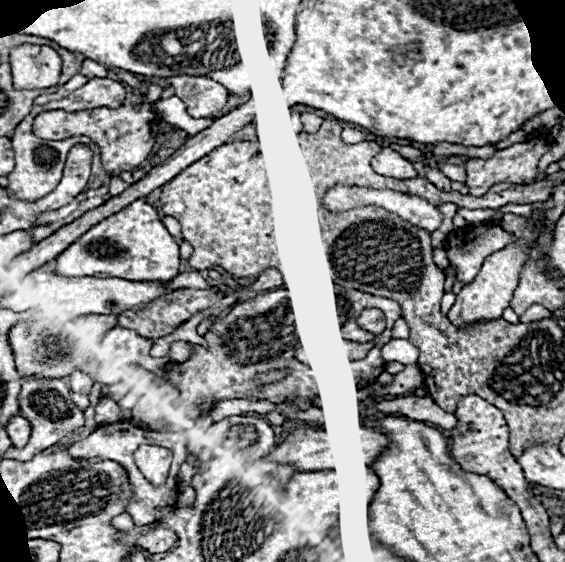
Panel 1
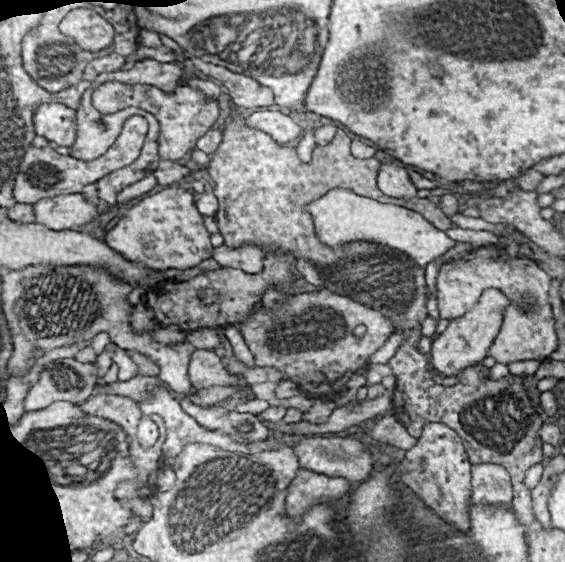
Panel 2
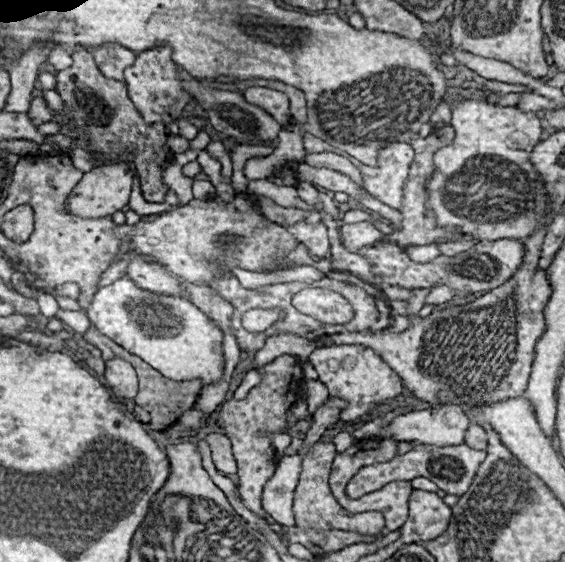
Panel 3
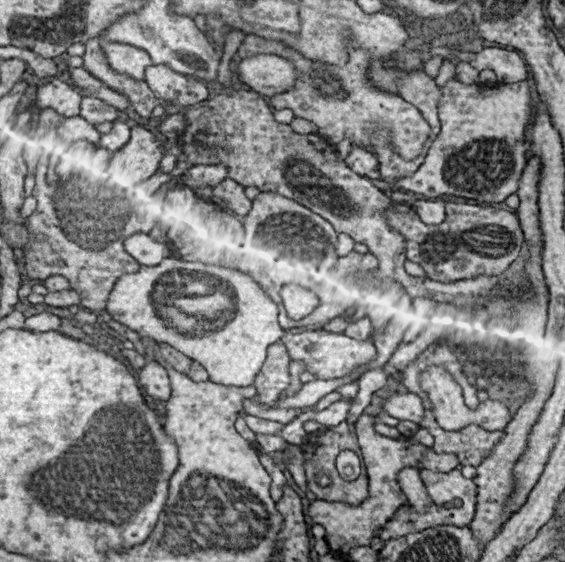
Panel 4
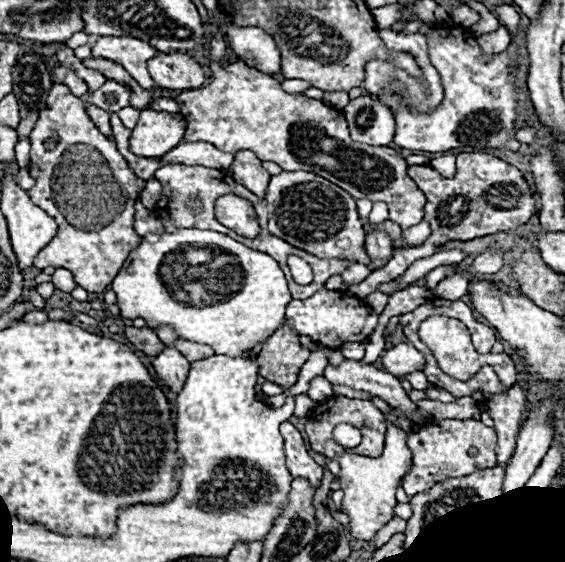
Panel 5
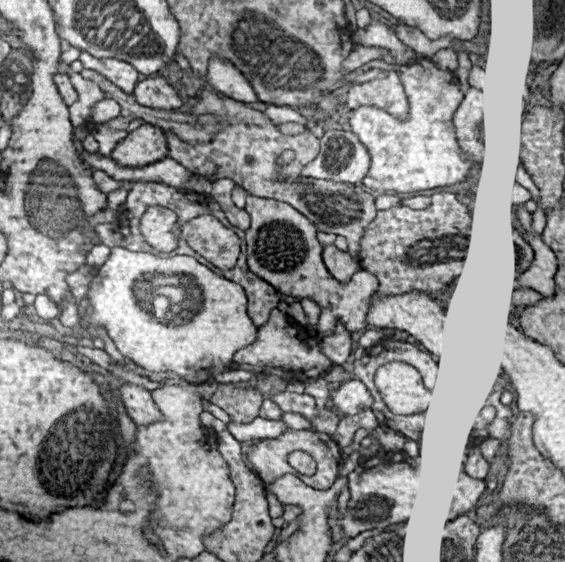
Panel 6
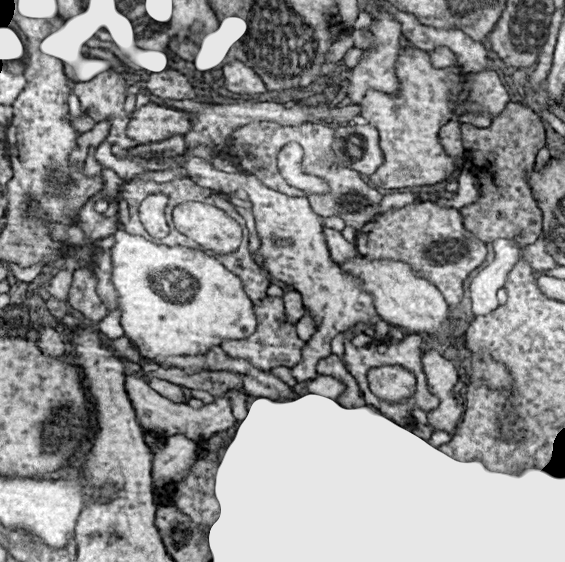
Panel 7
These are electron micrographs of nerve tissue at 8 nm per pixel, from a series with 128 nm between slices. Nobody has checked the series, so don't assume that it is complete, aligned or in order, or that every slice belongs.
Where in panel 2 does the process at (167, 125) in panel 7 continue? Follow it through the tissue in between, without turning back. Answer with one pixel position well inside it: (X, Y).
(463, 342)

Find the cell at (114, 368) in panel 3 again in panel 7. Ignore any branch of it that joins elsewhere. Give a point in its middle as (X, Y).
(156, 414)

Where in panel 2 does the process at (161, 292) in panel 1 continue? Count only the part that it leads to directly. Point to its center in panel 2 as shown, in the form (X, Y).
(17, 245)

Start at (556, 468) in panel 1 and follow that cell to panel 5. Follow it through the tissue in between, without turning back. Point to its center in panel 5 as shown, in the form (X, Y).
(132, 53)

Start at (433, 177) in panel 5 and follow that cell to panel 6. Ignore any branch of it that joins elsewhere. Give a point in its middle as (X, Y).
(409, 250)

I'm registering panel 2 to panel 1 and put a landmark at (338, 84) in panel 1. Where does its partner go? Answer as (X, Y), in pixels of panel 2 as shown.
(360, 99)

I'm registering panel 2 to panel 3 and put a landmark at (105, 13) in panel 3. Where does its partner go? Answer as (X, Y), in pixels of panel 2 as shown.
(505, 519)

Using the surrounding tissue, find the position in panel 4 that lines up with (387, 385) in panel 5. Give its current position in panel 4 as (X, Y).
(370, 427)

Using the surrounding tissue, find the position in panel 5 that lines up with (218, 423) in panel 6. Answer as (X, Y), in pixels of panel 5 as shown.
(264, 396)

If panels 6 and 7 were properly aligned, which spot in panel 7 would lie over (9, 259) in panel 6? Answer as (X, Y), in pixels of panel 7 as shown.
(15, 237)

